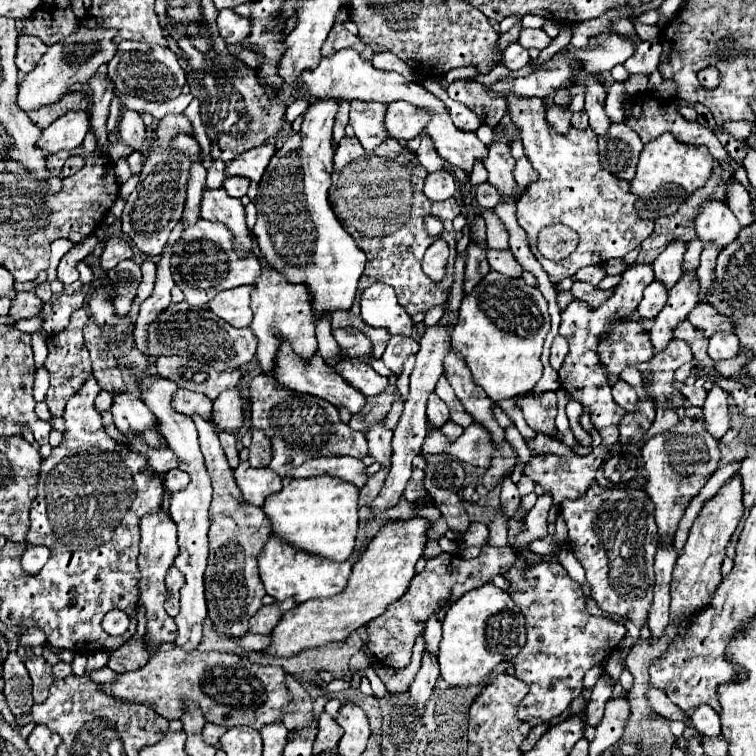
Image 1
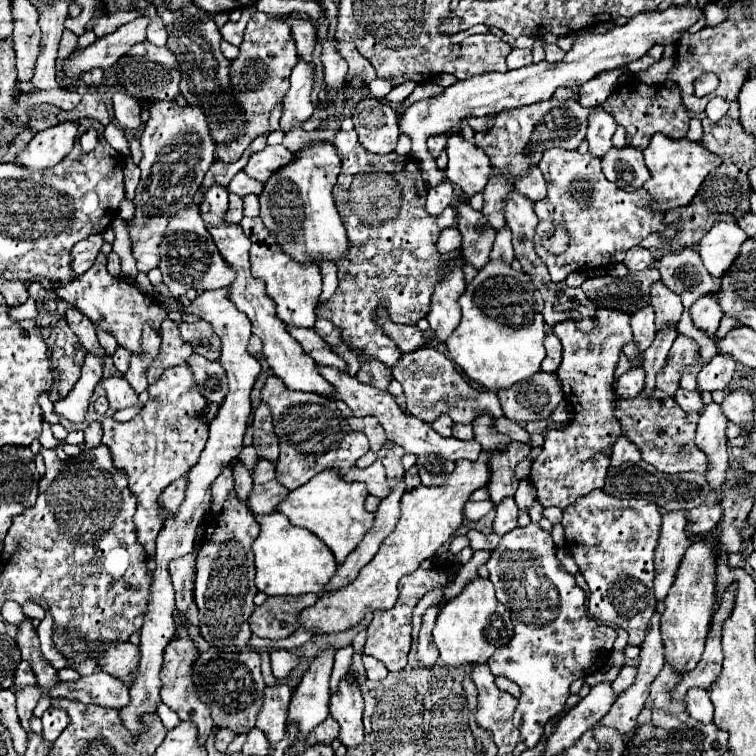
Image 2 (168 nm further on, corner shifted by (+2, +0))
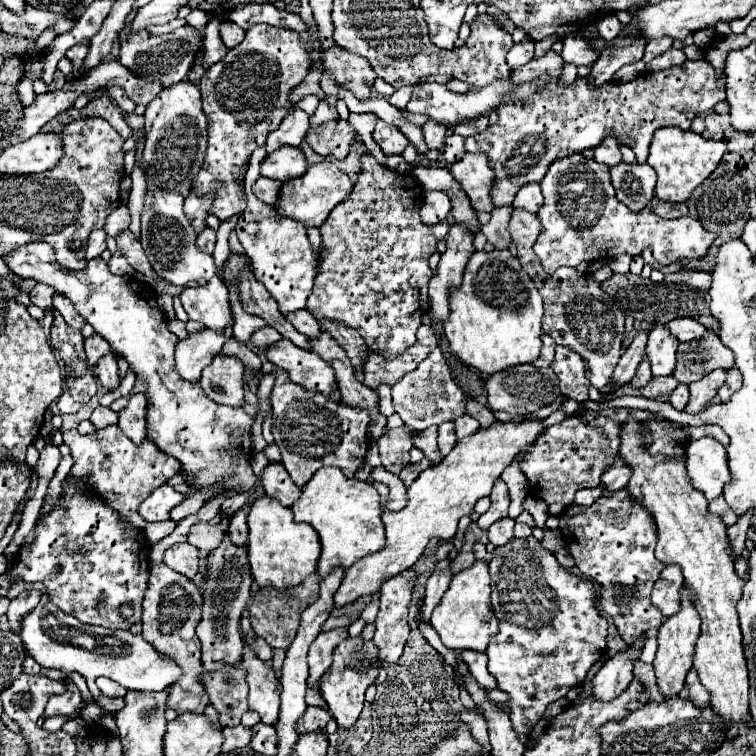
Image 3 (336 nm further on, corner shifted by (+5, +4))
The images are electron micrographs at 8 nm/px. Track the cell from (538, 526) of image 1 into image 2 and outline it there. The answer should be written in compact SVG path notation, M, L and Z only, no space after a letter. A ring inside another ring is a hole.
M531 523L501 537L487 561L497 599L507 607L513 621L509 649L497 649L487 663L495 677L507 677L521 689L513 725L521 731L521 739L527 747L535 747L545 723L561 713L569 697L569 685L575 679L599 671L607 663L617 639L613 627L587 617L585 591L571 573L561 569L555 553L557 547L551 535Z

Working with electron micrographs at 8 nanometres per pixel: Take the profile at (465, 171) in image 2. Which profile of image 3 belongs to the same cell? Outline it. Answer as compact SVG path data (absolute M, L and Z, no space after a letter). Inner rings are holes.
M466 153L460 161L450 165L450 173L462 185L476 211L494 209L490 201L490 185L494 181L494 171L490 169L488 157L484 153Z

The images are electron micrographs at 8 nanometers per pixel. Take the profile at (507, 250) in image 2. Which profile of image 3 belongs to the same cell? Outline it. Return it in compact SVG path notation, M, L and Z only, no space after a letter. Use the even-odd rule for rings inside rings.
M512 205L498 207L492 211L492 219L482 227L482 233L486 235L488 243L494 245L494 249L508 249L512 243L512 237L508 233L508 221L512 215Z

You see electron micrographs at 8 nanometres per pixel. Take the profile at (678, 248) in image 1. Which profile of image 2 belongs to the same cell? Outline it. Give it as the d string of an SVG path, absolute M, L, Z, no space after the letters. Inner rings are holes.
M659 281L653 283L651 305L655 309L655 329L657 331L661 331L665 327L677 329L677 325L681 321L683 305L681 305L681 299L671 289L665 289L665 285L661 285Z

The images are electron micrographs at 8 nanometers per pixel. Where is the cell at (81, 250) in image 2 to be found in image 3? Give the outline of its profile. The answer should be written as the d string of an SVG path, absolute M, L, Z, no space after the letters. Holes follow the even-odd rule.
M104 229L90 233L88 243L86 243L86 261L90 261L92 257L102 255L104 249L106 249L106 233L104 233Z

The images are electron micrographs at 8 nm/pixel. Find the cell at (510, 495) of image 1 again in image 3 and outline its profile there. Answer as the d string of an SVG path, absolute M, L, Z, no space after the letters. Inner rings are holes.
M504 517L502 521L496 521L488 529L488 539L492 545L504 545L514 537L514 521L510 517Z

